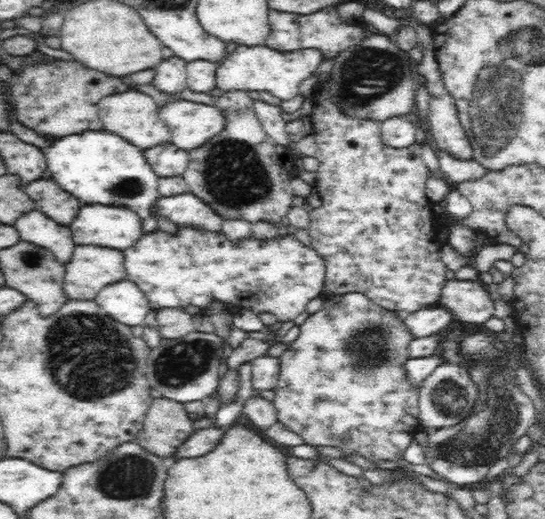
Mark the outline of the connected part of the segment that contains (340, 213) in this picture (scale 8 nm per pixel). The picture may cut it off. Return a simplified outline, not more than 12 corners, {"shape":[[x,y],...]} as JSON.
{"shape":[[313,96],[321,296],[416,314],[446,282],[422,147]]}

